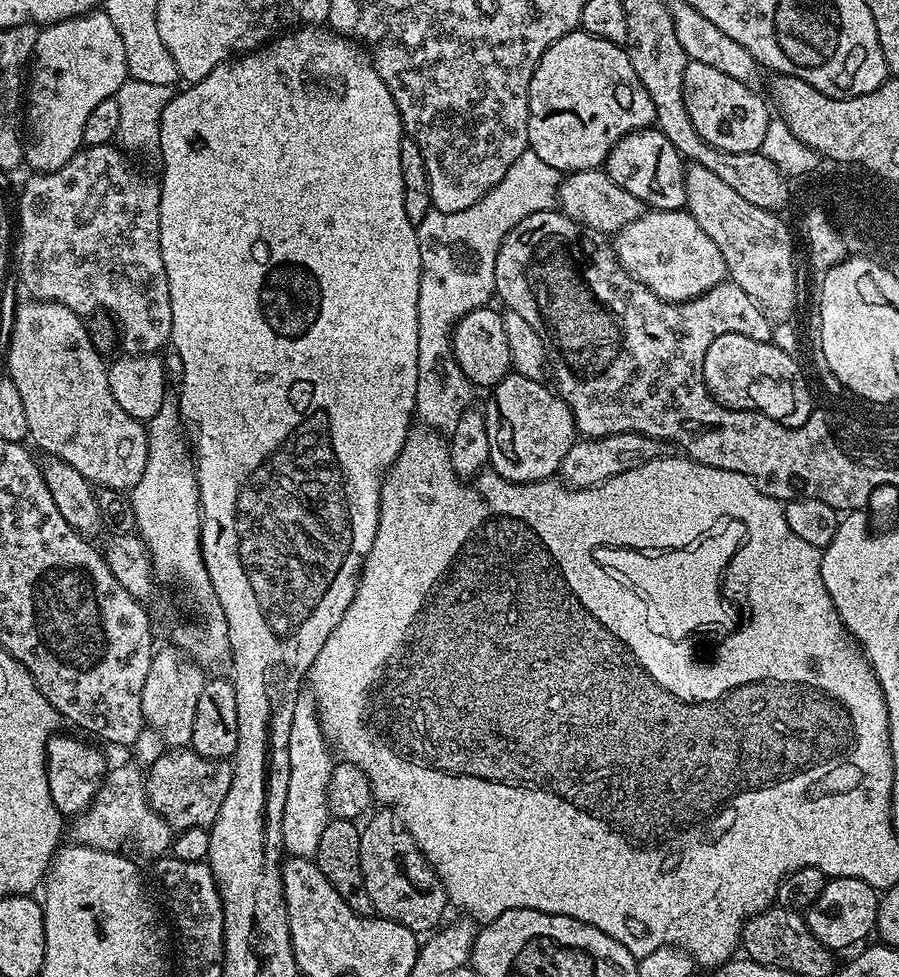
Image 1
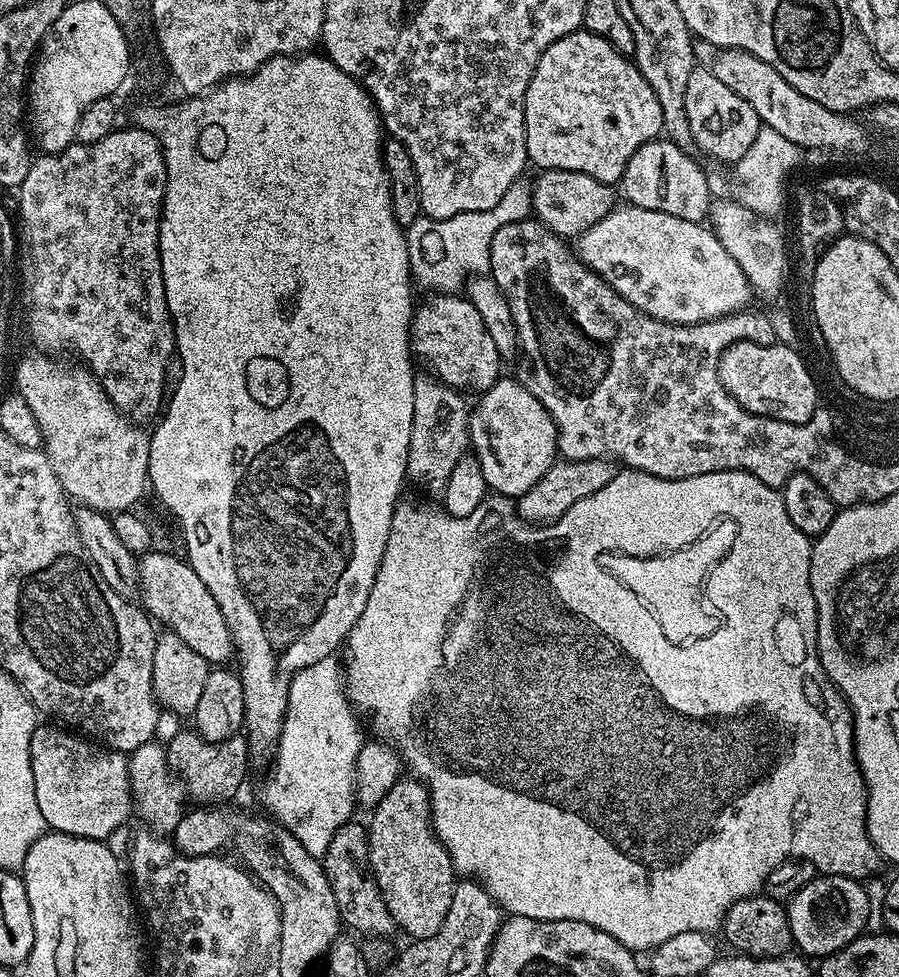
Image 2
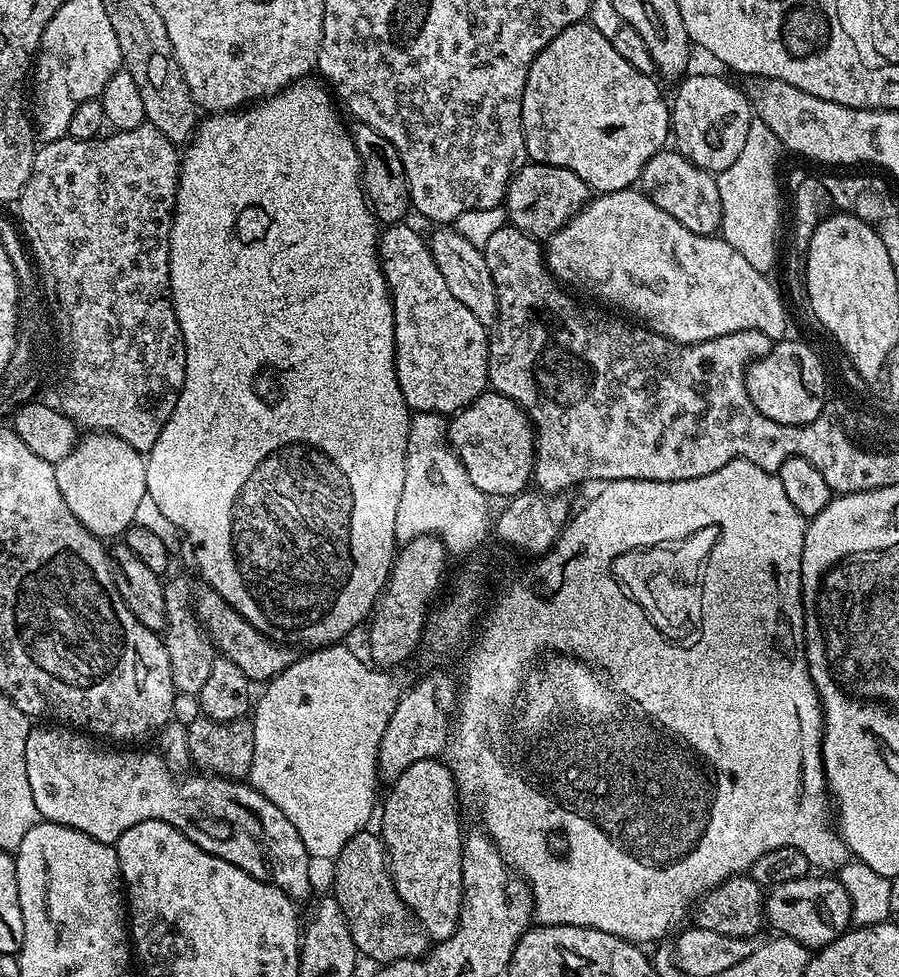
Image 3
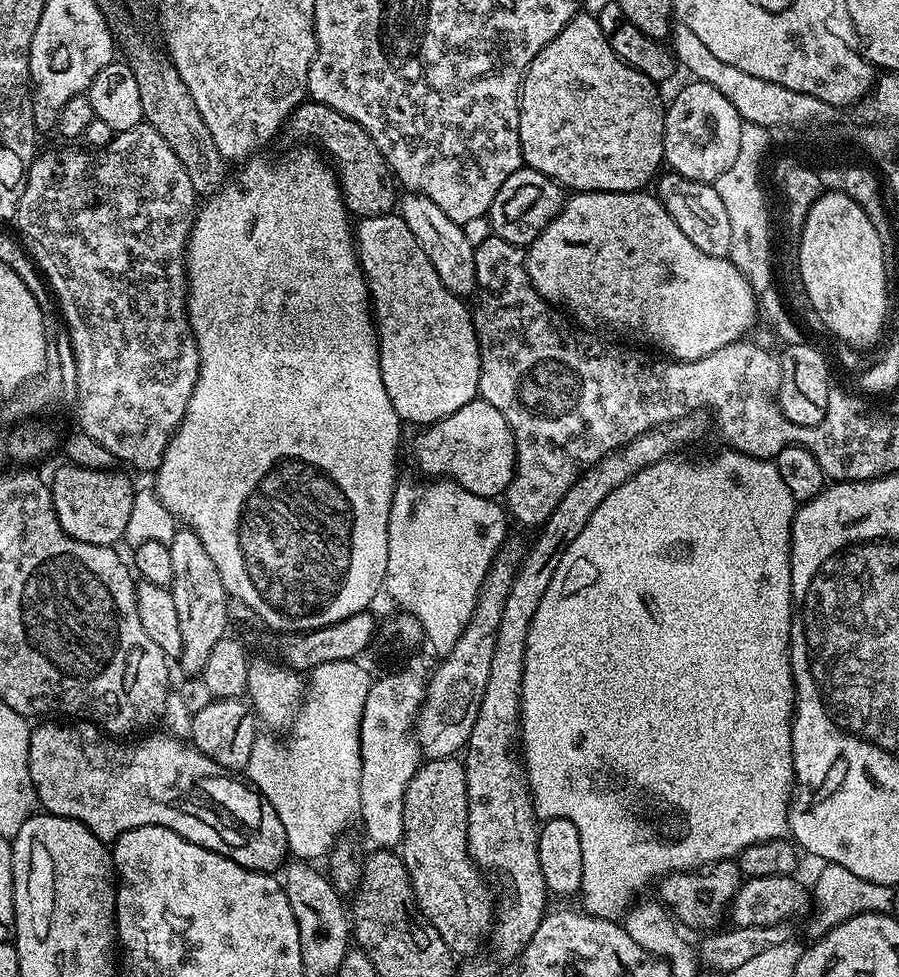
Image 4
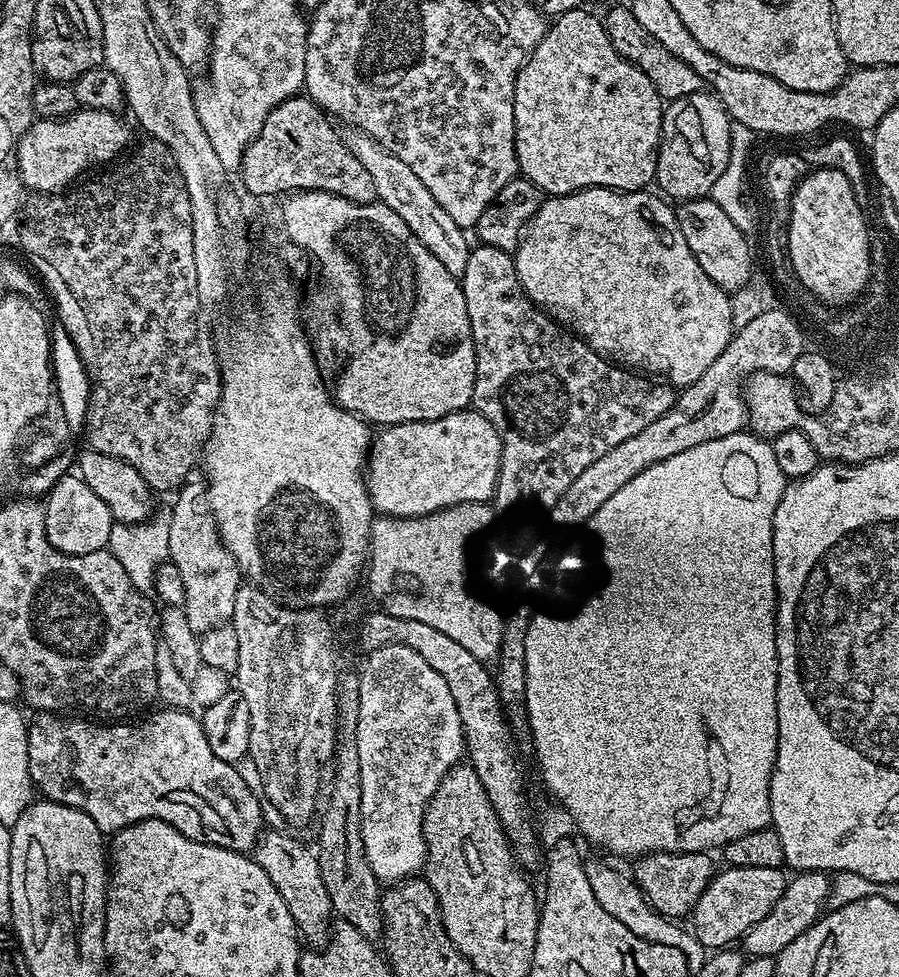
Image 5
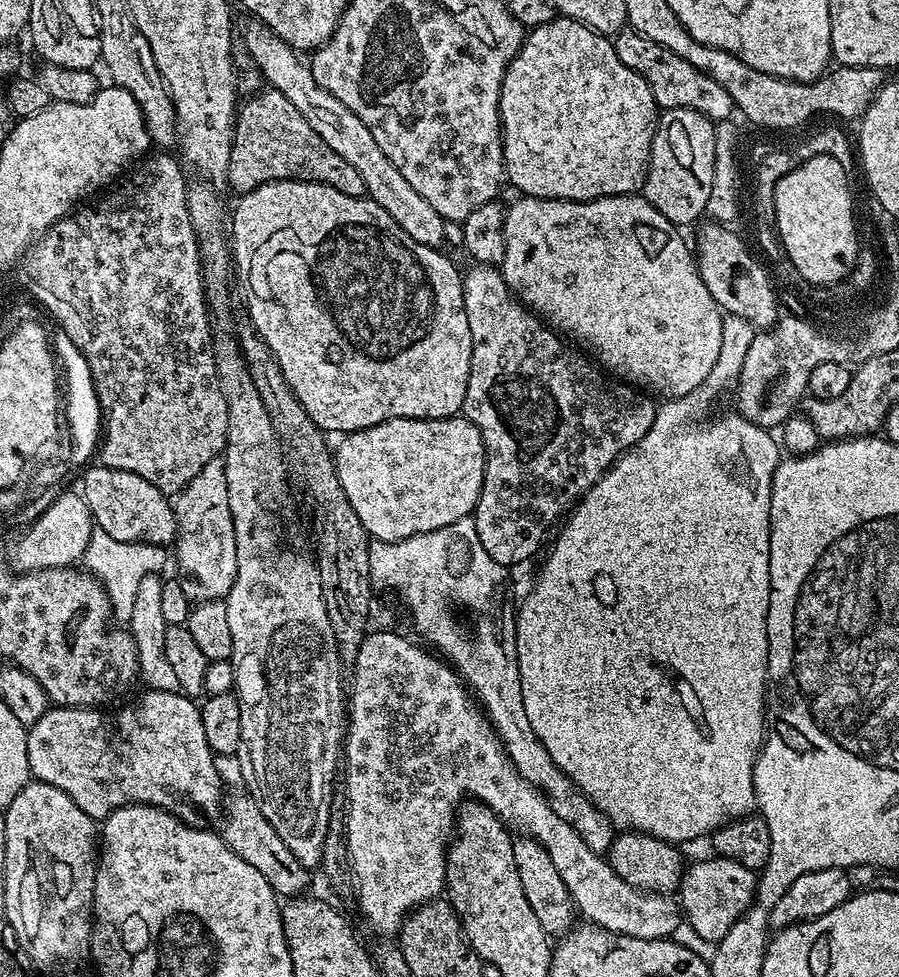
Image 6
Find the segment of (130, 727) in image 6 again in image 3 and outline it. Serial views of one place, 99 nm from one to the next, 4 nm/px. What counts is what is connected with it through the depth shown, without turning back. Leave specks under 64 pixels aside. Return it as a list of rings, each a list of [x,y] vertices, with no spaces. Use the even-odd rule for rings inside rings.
[[[68,726],[44,727],[48,728],[33,727],[26,738],[26,778],[30,778],[34,806],[47,823],[70,826],[98,842],[115,845],[118,837],[130,830],[130,826],[147,820],[161,820],[186,834],[186,838],[202,850],[237,864],[254,878],[267,880],[293,901],[301,902],[307,898],[312,888],[312,876],[308,873],[310,857],[302,846],[302,838],[298,838],[298,830],[294,830],[290,818],[286,818],[286,814],[282,814],[282,810],[278,810],[278,806],[274,806],[274,802],[251,783],[215,774],[188,774],[174,778],[159,751],[119,752],[116,749],[119,747],[105,746],[83,731]]]

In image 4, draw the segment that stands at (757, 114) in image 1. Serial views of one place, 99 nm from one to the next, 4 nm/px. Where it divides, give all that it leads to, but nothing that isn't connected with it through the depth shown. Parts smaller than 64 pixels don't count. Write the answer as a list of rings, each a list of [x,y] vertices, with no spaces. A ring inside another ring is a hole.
[[[693,79],[667,105],[664,114],[664,164],[682,178],[714,182],[738,158],[742,121],[738,110],[719,90]]]

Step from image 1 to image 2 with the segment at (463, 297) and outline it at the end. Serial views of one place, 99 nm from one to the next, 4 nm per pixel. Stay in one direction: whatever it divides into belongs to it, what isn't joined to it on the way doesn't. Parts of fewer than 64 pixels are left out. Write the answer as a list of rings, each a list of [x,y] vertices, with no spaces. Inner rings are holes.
[[[517,182],[502,194],[502,202],[490,210],[454,214],[454,218],[435,220],[421,214],[417,220],[407,225],[408,261],[412,267],[412,279],[432,294],[456,294],[465,287],[469,274],[484,274],[490,269],[490,242],[494,234],[510,222],[527,220],[533,215],[532,185]],[[421,375],[414,390],[414,422],[410,426],[407,479],[428,492],[439,493],[454,466],[466,456],[469,449],[470,404],[464,401],[467,399],[457,389],[428,376]]]

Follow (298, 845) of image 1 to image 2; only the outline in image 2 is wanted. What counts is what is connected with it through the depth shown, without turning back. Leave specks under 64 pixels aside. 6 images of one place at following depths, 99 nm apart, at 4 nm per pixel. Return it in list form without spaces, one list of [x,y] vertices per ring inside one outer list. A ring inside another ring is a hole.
[[[335,655],[327,656],[322,658],[322,662],[314,662],[314,666],[306,666],[294,674],[288,691],[282,734],[274,749],[276,761],[264,784],[264,804],[269,808],[267,811],[271,819],[290,830],[290,834],[294,834],[294,838],[302,842],[306,854],[317,858],[324,857],[334,834],[338,834],[340,827],[353,819],[352,807],[357,807],[358,804],[356,759],[360,747],[366,742],[366,736],[360,733],[361,717],[348,698],[345,669],[341,661],[339,664],[336,659]]]

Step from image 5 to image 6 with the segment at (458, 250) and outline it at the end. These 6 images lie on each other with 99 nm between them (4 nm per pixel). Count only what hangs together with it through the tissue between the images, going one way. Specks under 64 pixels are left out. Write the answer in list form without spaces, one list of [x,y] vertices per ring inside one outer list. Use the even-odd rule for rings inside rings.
[[[252,18],[249,21],[244,28],[244,48],[252,55],[257,70],[264,75],[264,80],[268,83],[265,85],[281,92],[290,102],[290,106],[294,106],[294,110],[302,114],[316,137],[326,142],[326,146],[330,146],[334,154],[346,158],[346,162],[350,162],[350,166],[354,166],[358,174],[362,174],[365,193],[375,200],[378,206],[382,206],[382,210],[389,212],[394,222],[398,222],[398,226],[402,226],[402,230],[406,230],[406,234],[410,234],[414,242],[440,248],[443,245],[446,222],[438,214],[438,210],[434,210],[434,206],[430,206],[430,202],[426,202],[426,198],[422,198],[422,194],[418,194],[418,190],[414,190],[414,186],[410,186],[410,182],[402,178],[398,166],[394,166],[394,162],[390,162],[390,158],[382,154],[378,142],[374,142],[374,134],[366,130],[366,122],[362,122],[362,118],[358,118],[354,110],[346,110],[346,106],[342,106],[342,102],[338,102],[334,94],[314,82],[311,67],[305,61],[304,64],[300,61],[303,59],[288,43],[275,36],[259,20]]]

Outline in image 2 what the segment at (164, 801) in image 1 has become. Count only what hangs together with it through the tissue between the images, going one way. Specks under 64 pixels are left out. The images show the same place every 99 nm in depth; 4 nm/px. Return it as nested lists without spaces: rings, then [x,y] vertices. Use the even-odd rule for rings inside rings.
[[[181,730],[178,738],[171,740],[166,747],[172,771],[188,787],[189,797],[201,805],[220,806],[228,802],[248,776],[250,753],[247,739],[243,735],[237,734],[228,740],[211,744],[208,740],[203,740],[195,730]]]

